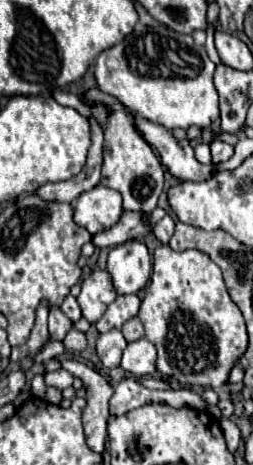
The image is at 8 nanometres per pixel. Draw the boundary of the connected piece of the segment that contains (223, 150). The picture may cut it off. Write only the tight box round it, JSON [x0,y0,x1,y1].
[211,141,233,165]

